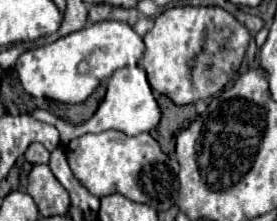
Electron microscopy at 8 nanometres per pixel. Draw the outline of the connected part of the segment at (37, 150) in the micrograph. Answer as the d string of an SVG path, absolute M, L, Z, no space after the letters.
M33 142L27 150L25 150L25 160L31 164L47 164L49 162L49 152L43 144Z

